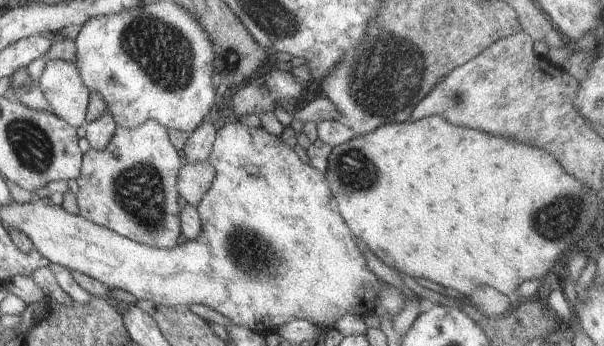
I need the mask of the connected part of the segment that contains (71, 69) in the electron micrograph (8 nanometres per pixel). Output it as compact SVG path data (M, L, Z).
M48 60L42 75L39 77L38 85L41 87L45 98L50 104L50 110L59 118L68 122L73 128L80 127L86 123L86 108L91 91L84 85L78 66L73 61Z

